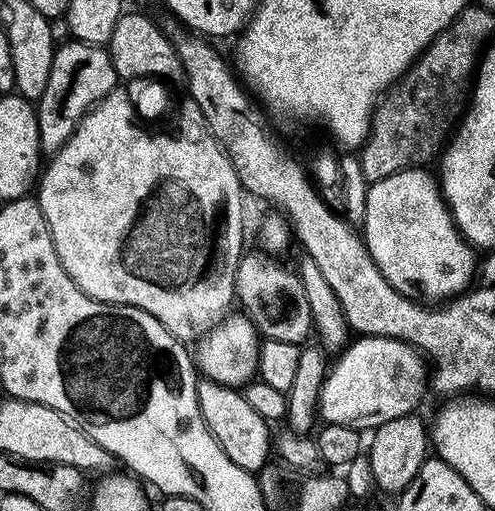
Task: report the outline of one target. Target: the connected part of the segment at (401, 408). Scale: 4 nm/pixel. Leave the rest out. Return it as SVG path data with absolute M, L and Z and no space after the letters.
M365 335L351 340L326 372L318 397L319 416L327 423L373 431L393 418L413 414L418 409L417 405L422 397L420 375L424 369L420 361L422 362L421 356L413 346L396 338Z

